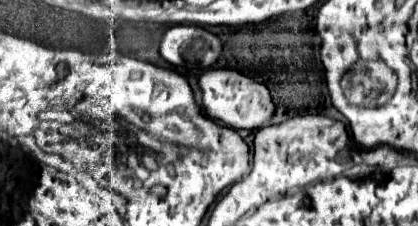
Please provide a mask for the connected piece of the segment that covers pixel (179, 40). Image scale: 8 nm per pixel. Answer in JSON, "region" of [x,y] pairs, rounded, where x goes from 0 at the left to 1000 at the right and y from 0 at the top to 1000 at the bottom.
{"region":[[[459,106],[402,124],[383,186],[383,248],[416,292],[455,283],[455,301],[498,301],[522,265],[526,230],[531,195],[522,159]]]}

